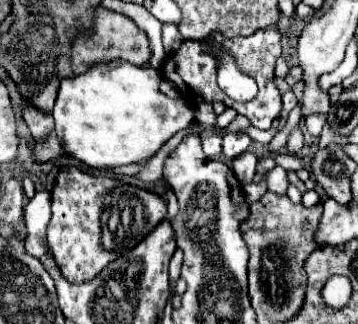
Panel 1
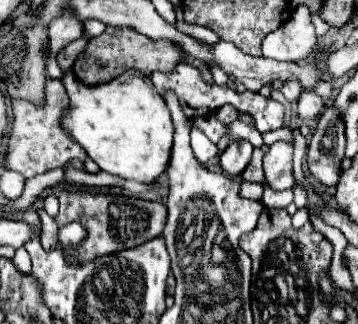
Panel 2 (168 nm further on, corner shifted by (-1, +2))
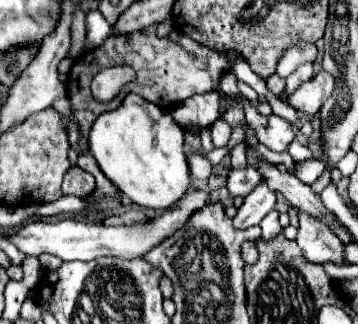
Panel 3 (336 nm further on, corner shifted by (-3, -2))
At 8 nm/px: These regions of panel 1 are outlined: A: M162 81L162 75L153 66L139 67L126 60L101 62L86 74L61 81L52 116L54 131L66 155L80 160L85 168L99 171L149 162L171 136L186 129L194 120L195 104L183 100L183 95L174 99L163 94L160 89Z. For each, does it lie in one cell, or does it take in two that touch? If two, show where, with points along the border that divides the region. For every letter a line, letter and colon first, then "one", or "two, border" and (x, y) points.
A: one

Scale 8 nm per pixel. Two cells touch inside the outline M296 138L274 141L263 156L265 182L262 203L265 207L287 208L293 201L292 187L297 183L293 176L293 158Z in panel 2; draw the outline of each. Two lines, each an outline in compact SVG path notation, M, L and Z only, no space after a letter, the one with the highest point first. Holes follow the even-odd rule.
M296 138L274 141L263 156L265 182L273 190L292 189L297 183L293 176L293 158Z
M267 182L263 183L264 195L262 196L262 203L265 207L274 208L287 208L288 204L293 201L292 189L286 190L273 190Z

